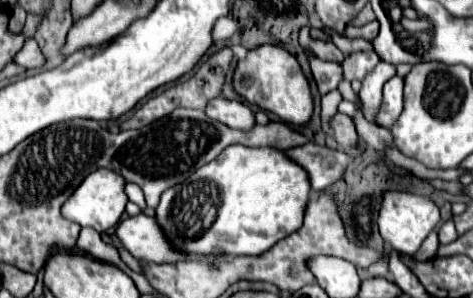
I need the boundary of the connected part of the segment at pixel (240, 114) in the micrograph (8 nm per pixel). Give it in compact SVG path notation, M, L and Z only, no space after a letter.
M215 97L213 101L209 101L209 105L205 107L207 117L221 121L233 129L251 129L255 125L255 117L253 111L241 103L241 101L231 101L225 97Z

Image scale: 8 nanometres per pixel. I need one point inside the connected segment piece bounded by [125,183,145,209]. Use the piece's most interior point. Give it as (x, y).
(134, 193)

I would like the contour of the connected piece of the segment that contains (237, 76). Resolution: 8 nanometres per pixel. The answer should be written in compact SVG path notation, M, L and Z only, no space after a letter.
M271 43L249 49L247 57L237 63L233 71L233 89L249 103L257 105L263 111L271 111L281 121L287 121L293 125L307 123L313 113L313 99L311 99L309 83L297 59L289 51Z

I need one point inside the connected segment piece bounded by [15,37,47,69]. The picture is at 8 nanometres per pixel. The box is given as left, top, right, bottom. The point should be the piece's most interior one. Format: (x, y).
(30, 56)

